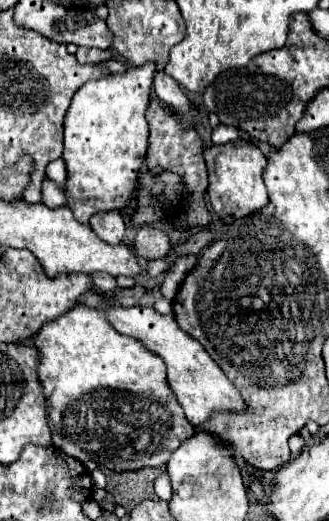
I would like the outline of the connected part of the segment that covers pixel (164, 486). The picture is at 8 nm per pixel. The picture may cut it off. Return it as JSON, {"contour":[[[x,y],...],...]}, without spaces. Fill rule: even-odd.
{"contour":[[[160,474],[154,482],[154,488],[156,488],[156,494],[158,494],[160,500],[172,498],[172,486],[170,486],[170,480],[168,480],[168,474]]]}

